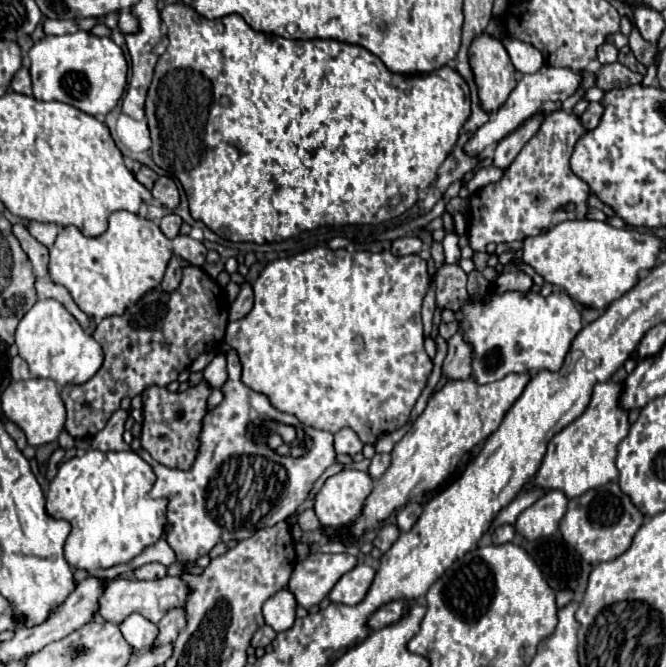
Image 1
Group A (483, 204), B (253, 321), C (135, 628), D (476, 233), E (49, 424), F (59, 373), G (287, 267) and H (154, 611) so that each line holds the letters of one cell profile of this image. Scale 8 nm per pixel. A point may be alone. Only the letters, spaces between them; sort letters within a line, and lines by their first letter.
A D
B G
C
E
F
H

